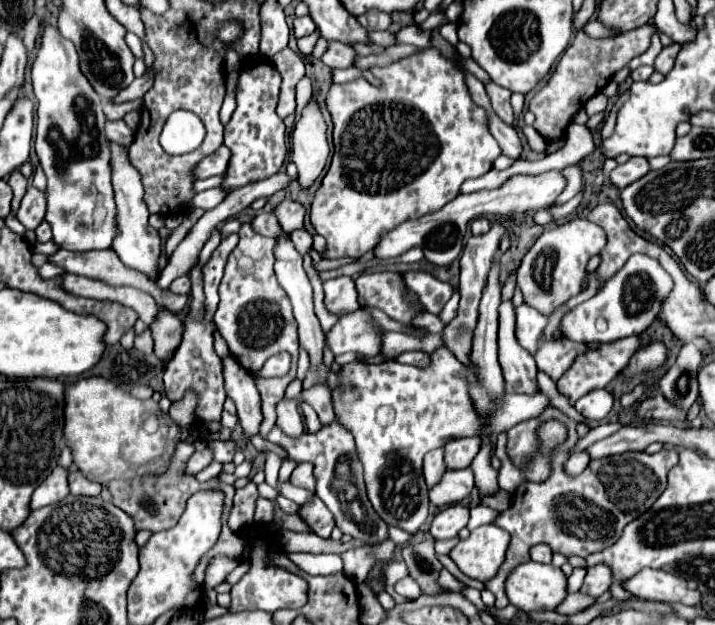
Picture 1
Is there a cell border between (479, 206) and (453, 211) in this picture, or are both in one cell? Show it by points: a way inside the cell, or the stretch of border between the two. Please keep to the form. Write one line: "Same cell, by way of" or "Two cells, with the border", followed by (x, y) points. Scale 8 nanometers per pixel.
Same cell, by way of (464, 214)

